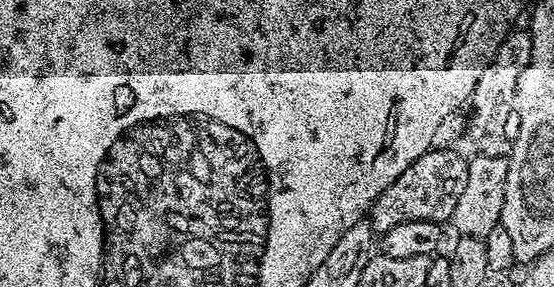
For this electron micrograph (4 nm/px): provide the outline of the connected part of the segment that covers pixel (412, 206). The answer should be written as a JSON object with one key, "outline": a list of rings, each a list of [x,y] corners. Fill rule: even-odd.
{"outline":[[[426,150],[377,200],[369,207],[371,229],[376,235],[382,236],[393,228],[393,224],[405,224],[409,220],[429,220],[440,224],[450,223],[453,208],[457,208],[457,200],[464,190],[469,177],[468,159],[462,158],[455,150]]]}

